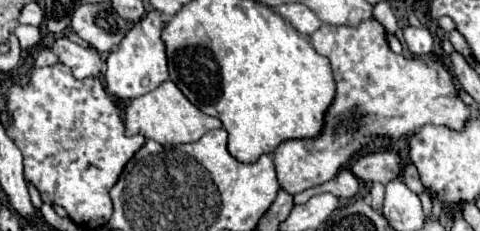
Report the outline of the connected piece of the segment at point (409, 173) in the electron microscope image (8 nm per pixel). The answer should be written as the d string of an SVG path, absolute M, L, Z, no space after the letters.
M406 163L404 171L402 171L402 181L406 183L406 187L410 187L410 191L414 193L422 193L424 191L424 185L420 183L420 177L418 177L418 171L412 163Z

